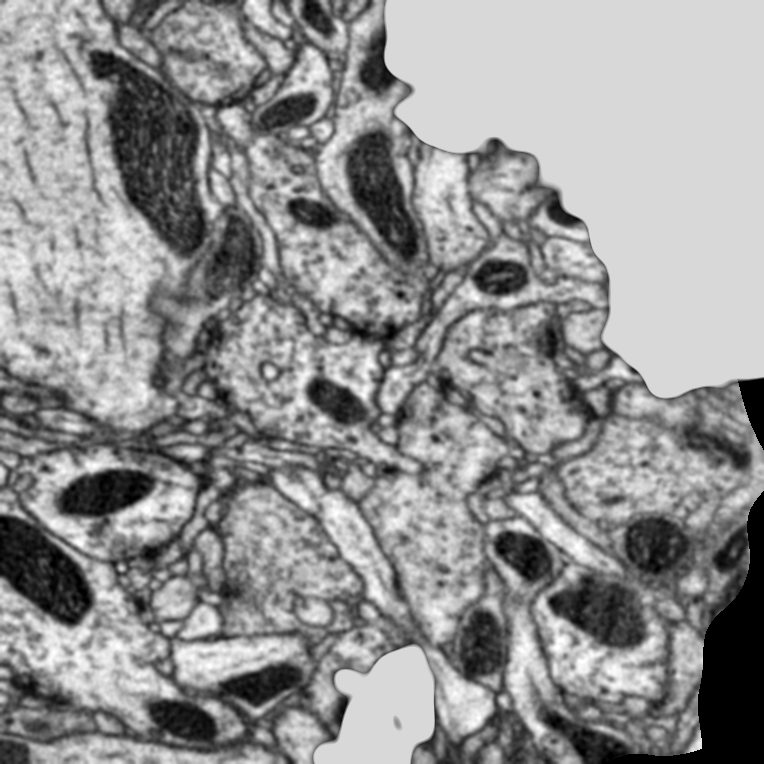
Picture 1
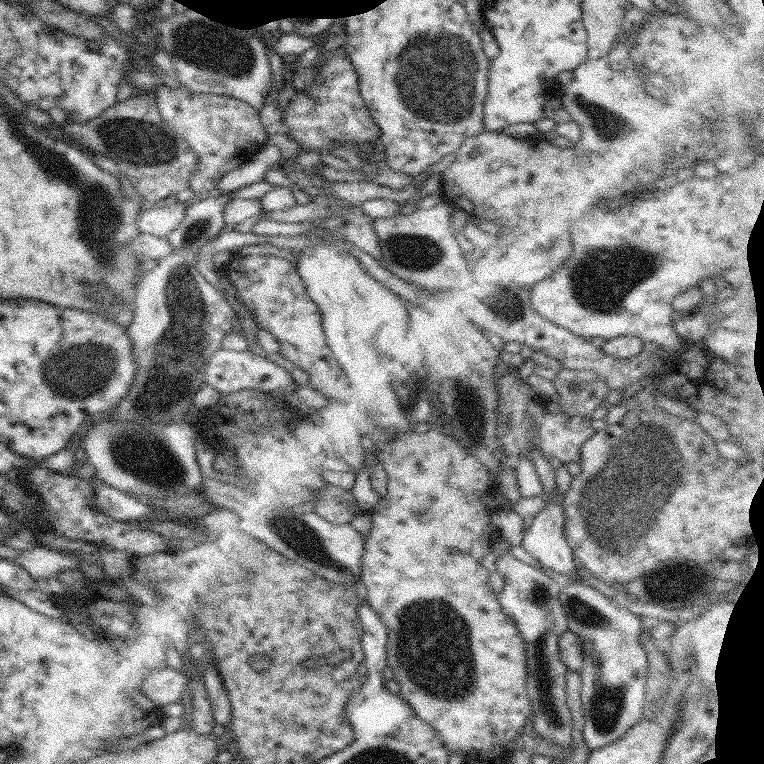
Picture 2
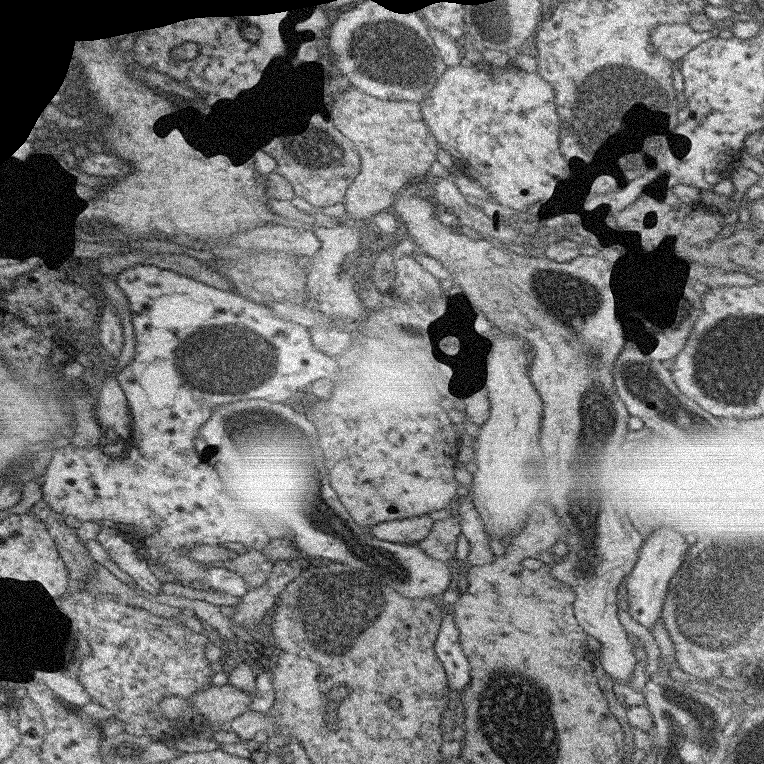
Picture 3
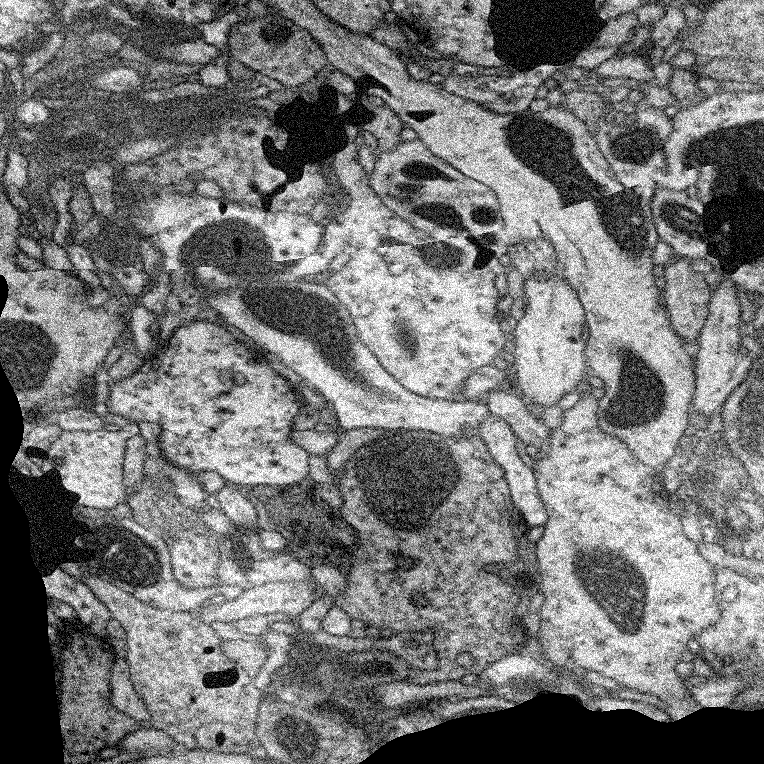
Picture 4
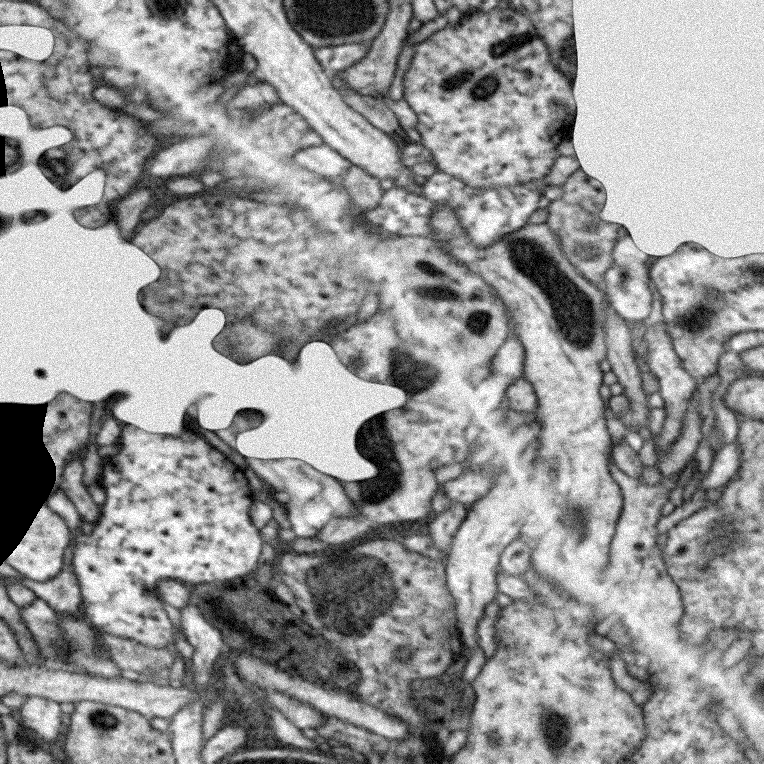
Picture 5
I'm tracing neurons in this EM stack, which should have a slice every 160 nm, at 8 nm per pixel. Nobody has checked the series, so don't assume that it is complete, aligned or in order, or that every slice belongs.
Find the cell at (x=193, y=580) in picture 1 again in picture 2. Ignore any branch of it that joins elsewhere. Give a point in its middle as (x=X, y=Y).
(x=164, y=687)

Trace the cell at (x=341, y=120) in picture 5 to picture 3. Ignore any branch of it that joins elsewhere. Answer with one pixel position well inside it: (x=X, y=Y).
(x=569, y=313)

